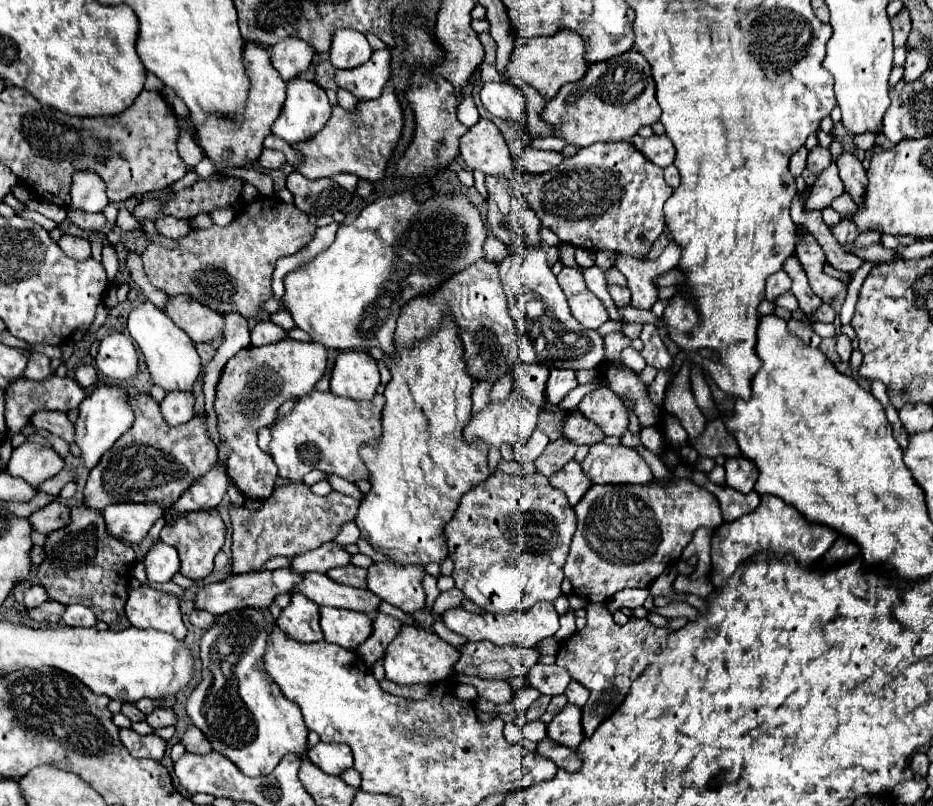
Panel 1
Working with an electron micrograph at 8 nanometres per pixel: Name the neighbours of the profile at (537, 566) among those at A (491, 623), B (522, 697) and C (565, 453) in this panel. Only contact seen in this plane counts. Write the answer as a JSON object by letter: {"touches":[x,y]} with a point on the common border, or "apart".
{"A":{"touches":[518,610]},"B":"apart","C":{"touches":[542,474]}}

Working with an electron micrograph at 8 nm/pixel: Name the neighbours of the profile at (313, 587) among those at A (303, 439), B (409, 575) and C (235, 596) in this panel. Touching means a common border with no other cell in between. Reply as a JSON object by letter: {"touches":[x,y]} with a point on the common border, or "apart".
{"A":"apart","B":{"touches":[374,593]},"C":{"touches":[299,582]}}

